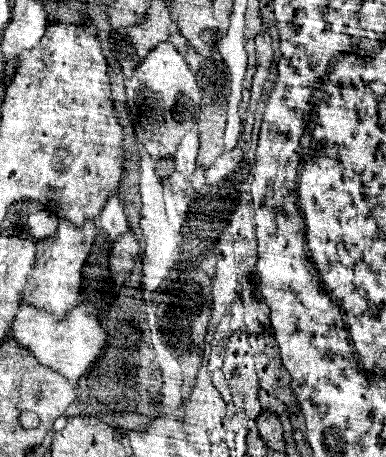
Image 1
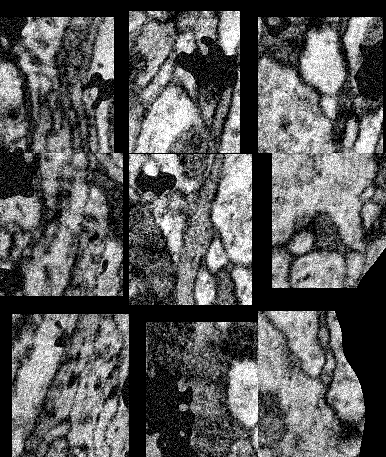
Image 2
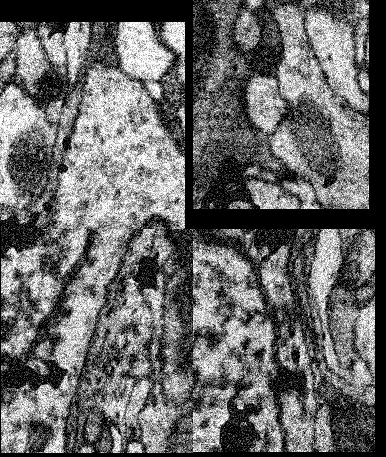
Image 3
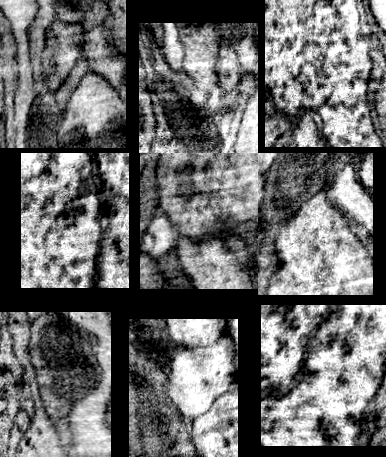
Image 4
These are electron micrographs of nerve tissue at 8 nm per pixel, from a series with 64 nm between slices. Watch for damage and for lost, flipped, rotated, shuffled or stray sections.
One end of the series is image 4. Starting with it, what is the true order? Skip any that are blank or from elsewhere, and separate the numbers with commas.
4, 1, 2, 3

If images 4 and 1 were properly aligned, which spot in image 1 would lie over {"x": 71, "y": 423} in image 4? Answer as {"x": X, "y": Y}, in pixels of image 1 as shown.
{"x": 178, "y": 381}

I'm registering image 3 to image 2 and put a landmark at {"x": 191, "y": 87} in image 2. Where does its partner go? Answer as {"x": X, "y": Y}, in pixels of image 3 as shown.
{"x": 39, "y": 84}

